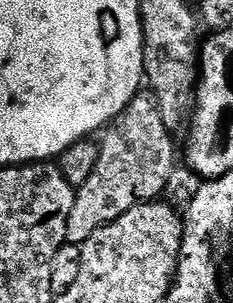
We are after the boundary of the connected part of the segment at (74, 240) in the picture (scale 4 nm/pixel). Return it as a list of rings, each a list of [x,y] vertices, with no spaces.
[[[138,94],[108,125],[99,141],[100,157],[94,174],[76,189],[74,210],[66,222],[66,241],[77,246],[87,242],[90,234],[102,226],[122,218],[134,206],[157,199],[168,184],[172,167],[176,164],[176,148],[172,145],[173,133],[162,122],[160,107],[151,94]]]

